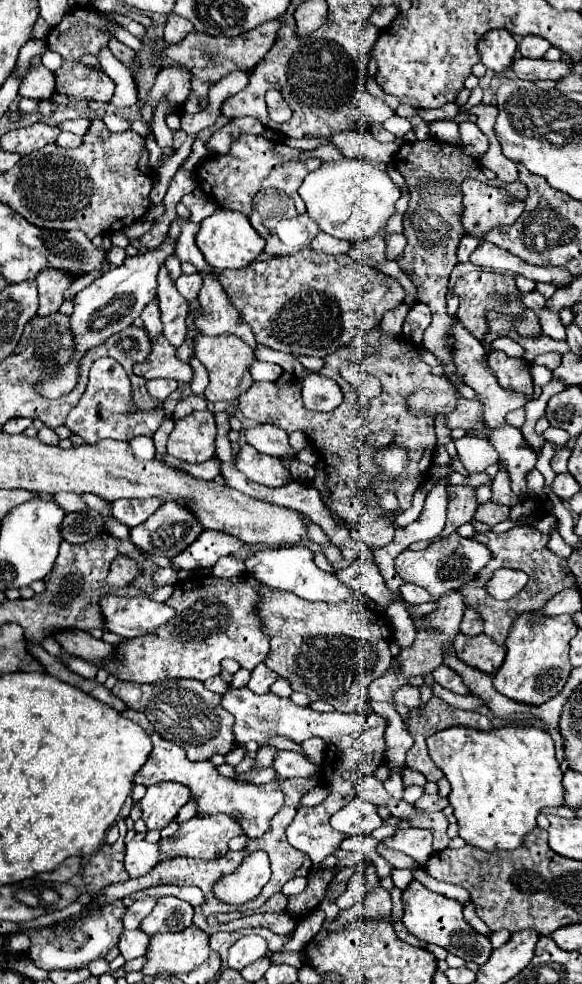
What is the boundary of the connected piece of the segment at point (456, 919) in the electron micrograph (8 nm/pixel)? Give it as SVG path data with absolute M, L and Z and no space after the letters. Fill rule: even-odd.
M411 881L403 891L403 911L405 911L403 925L417 939L423 939L431 945L445 947L449 953L459 955L465 961L475 961L479 965L489 961L489 955L493 951L491 941L471 929L471 925L463 919L463 905L457 903L455 899L433 893L419 881Z

